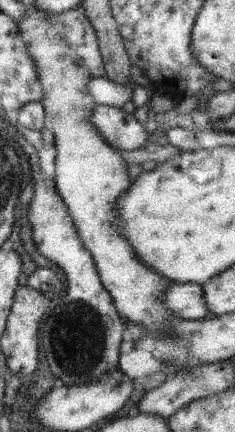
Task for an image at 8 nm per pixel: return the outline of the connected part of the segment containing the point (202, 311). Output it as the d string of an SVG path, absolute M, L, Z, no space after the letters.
M171 283L163 295L165 306L183 320L212 317L205 302L203 286L198 283Z

